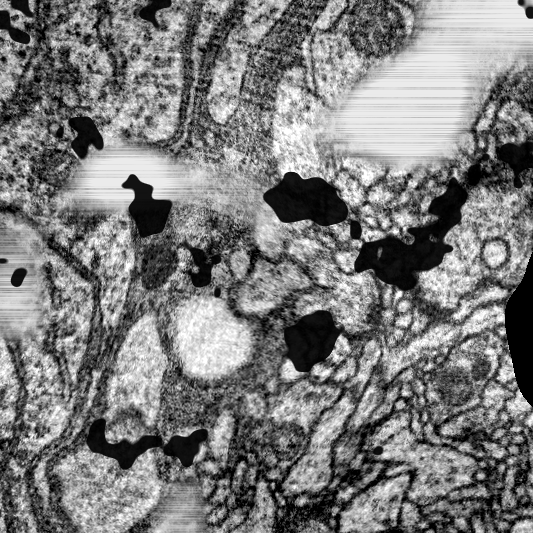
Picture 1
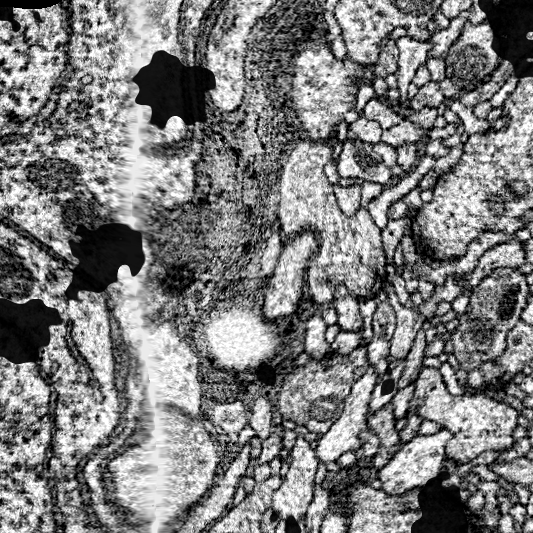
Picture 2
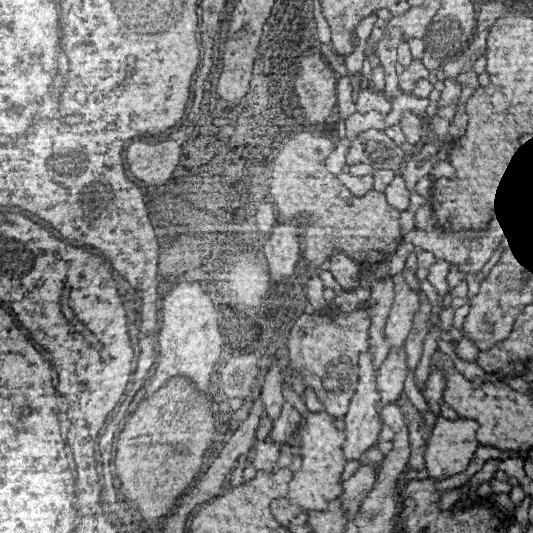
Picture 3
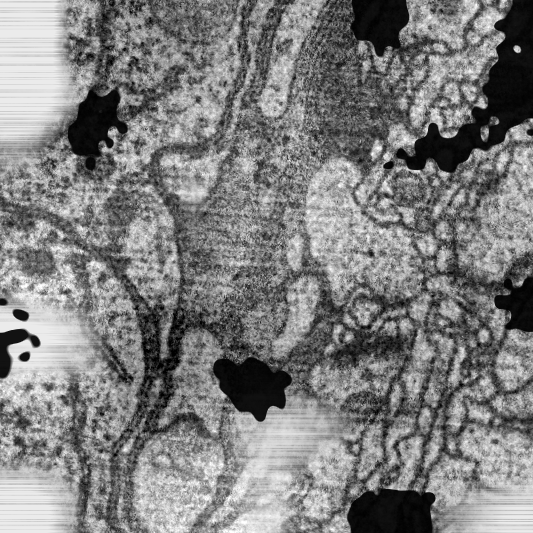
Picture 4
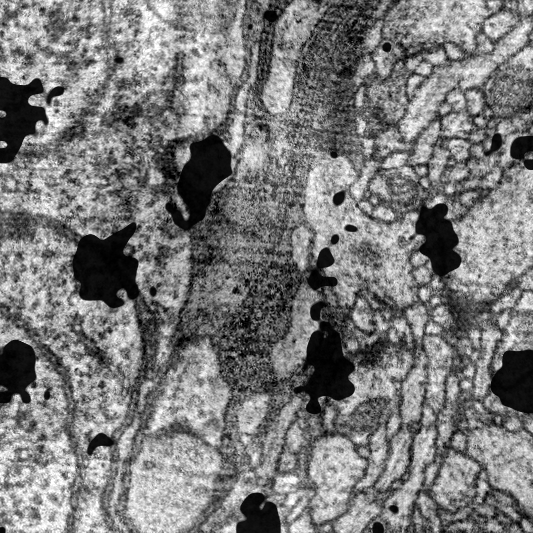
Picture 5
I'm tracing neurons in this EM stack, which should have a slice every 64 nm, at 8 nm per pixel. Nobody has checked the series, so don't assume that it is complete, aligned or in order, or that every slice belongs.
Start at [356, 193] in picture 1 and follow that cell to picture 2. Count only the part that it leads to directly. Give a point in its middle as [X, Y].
[368, 131]

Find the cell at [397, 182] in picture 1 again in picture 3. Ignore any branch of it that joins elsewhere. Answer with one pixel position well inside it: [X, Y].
[424, 88]

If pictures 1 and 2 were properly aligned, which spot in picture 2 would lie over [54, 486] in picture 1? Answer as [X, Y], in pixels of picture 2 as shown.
[116, 482]

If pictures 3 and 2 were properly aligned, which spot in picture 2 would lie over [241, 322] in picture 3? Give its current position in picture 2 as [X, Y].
[222, 373]

